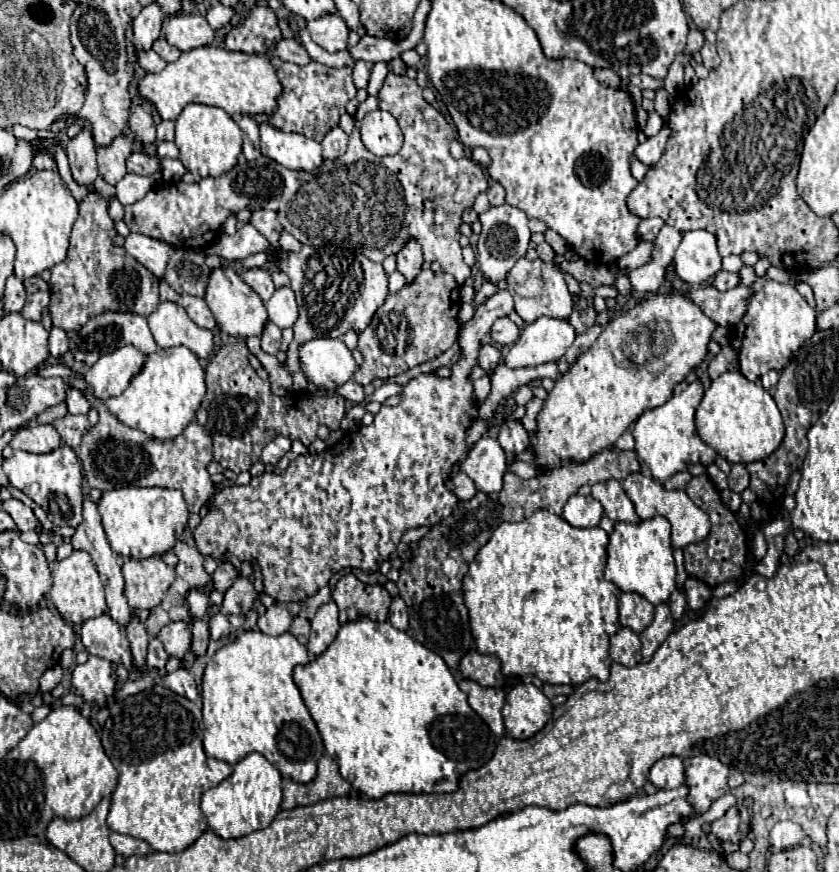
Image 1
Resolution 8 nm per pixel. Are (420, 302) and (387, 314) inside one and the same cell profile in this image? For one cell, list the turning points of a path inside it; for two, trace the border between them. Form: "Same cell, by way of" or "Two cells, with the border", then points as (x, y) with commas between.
Same cell, by way of (392, 302), (385, 311)

